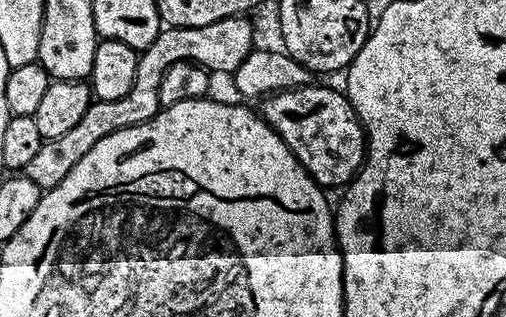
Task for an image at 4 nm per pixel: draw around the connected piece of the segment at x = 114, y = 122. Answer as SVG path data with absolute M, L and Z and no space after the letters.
M237 16L218 20L202 28L174 26L161 29L154 44L139 51L138 72L134 76L134 88L130 88L130 92L122 96L122 100L92 101L86 108L82 120L78 120L74 128L69 128L66 136L44 141L42 148L38 148L38 153L34 155L34 160L26 164L22 172L23 177L34 180L34 184L38 184L41 191L52 190L58 184L62 184L62 180L66 180L70 168L74 168L74 164L78 164L78 160L82 160L82 156L86 156L86 152L90 152L90 148L98 144L98 140L106 140L106 136L122 128L130 128L150 121L162 109L160 105L162 76L166 76L166 72L174 64L194 62L209 72L216 69L231 72L237 70L254 49L252 26L247 22L248 20L247 17Z

